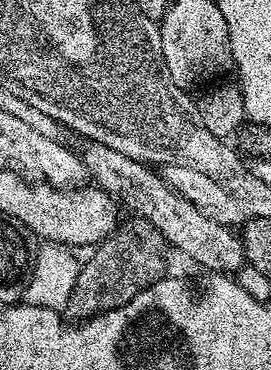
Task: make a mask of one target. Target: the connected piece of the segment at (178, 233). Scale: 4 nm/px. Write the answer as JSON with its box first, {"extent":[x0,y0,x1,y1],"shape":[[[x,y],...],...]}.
{"extent":[79,141,246,276],"shape":[[[86,141],[84,145],[85,151],[80,151],[79,157],[85,164],[88,177],[92,181],[94,178],[97,181],[94,183],[110,194],[124,209],[126,206],[130,215],[155,224],[155,228],[161,230],[161,235],[172,249],[174,246],[179,253],[186,254],[193,262],[198,262],[200,269],[205,272],[233,276],[246,265],[240,237],[230,227],[216,223],[204,210],[184,199],[179,192],[173,191],[152,165],[131,156],[123,156],[123,152],[107,148],[107,144]]]}

